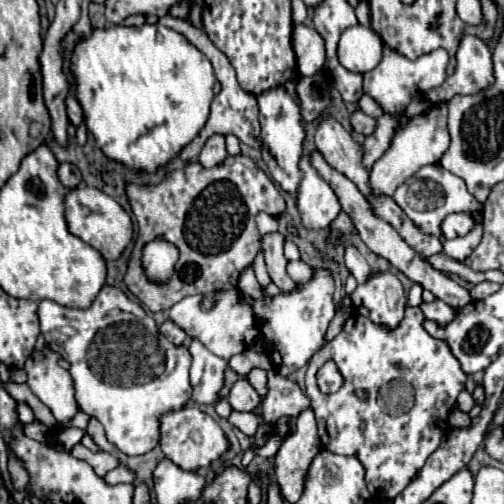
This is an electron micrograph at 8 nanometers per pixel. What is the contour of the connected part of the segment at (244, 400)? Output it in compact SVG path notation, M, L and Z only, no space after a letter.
M241 378L241 380L237 380L237 382L233 384L227 400L229 400L231 408L237 410L237 412L251 412L251 410L259 404L261 398L259 398L259 394L255 392L255 388L253 388L245 378Z

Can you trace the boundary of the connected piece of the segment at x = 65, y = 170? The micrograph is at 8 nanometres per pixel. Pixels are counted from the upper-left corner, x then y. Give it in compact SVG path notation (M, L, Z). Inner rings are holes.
M61 164L59 168L57 168L57 176L59 176L59 180L61 180L61 184L65 186L65 188L75 188L79 182L81 182L81 172L79 172L79 168L77 166L73 166L73 164Z

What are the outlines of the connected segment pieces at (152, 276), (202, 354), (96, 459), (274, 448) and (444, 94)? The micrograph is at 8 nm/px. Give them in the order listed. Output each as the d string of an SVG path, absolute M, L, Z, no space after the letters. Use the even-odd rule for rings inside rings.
M155 238L153 242L147 242L143 246L141 264L143 264L145 276L155 284L169 282L177 260L179 260L177 246L173 246L171 242L165 242L165 238Z
M191 338L189 352L193 356L191 364L193 400L199 404L213 404L223 386L223 372L227 368L227 360L209 352L197 338Z
M77 444L77 446L71 450L71 454L73 454L75 458L83 460L83 462L89 462L89 466L95 470L97 476L105 476L109 470L113 470L113 468L119 466L119 460L117 460L115 456L111 456L111 454L107 454L107 452L91 452L91 450L87 450L87 448L81 446L81 444Z
M273 434L271 440L269 440L263 448L257 450L257 454L259 454L261 458L273 458L273 456L279 452L279 448L281 448L283 442L285 442L285 438L281 438L281 434Z
M463 36L457 48L457 68L441 86L427 92L427 100L447 102L455 94L475 94L493 84L493 64L489 46L477 36Z

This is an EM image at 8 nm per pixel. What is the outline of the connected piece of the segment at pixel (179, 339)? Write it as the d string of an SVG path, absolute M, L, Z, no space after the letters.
M171 320L163 322L163 326L161 326L159 330L161 330L161 334L167 336L175 346L181 346L181 344L185 342L185 338L187 338L187 334L185 334L175 322L171 322Z

